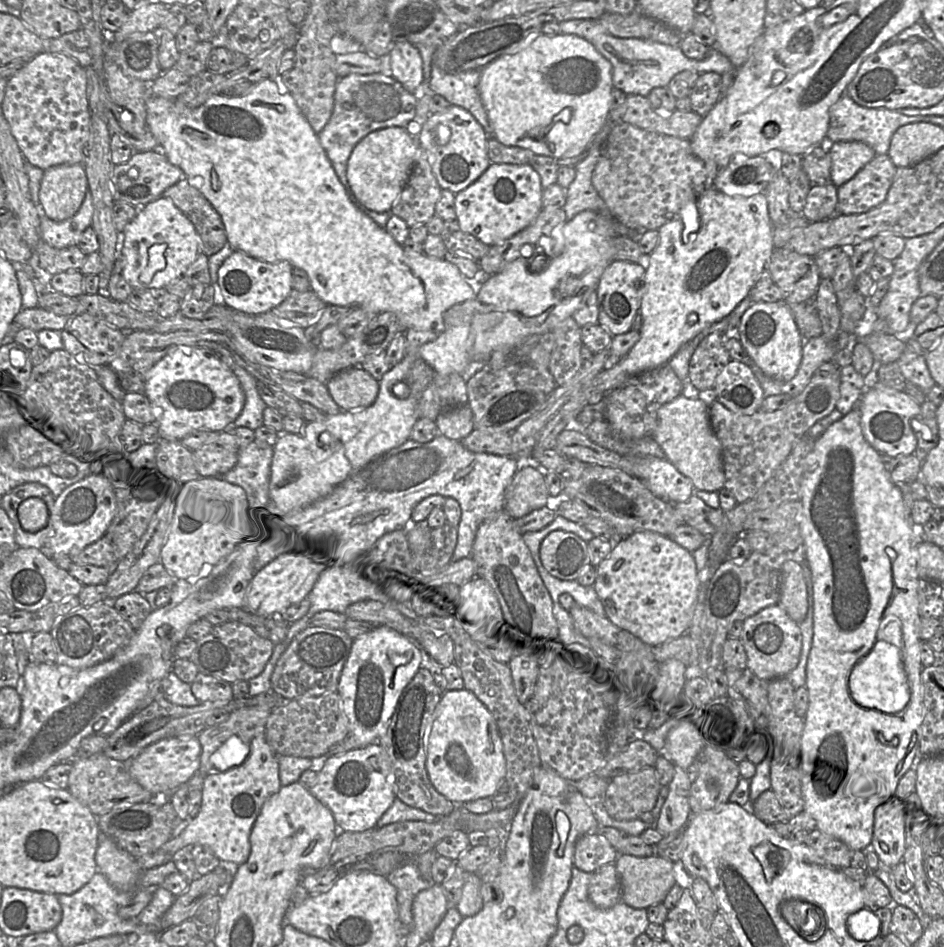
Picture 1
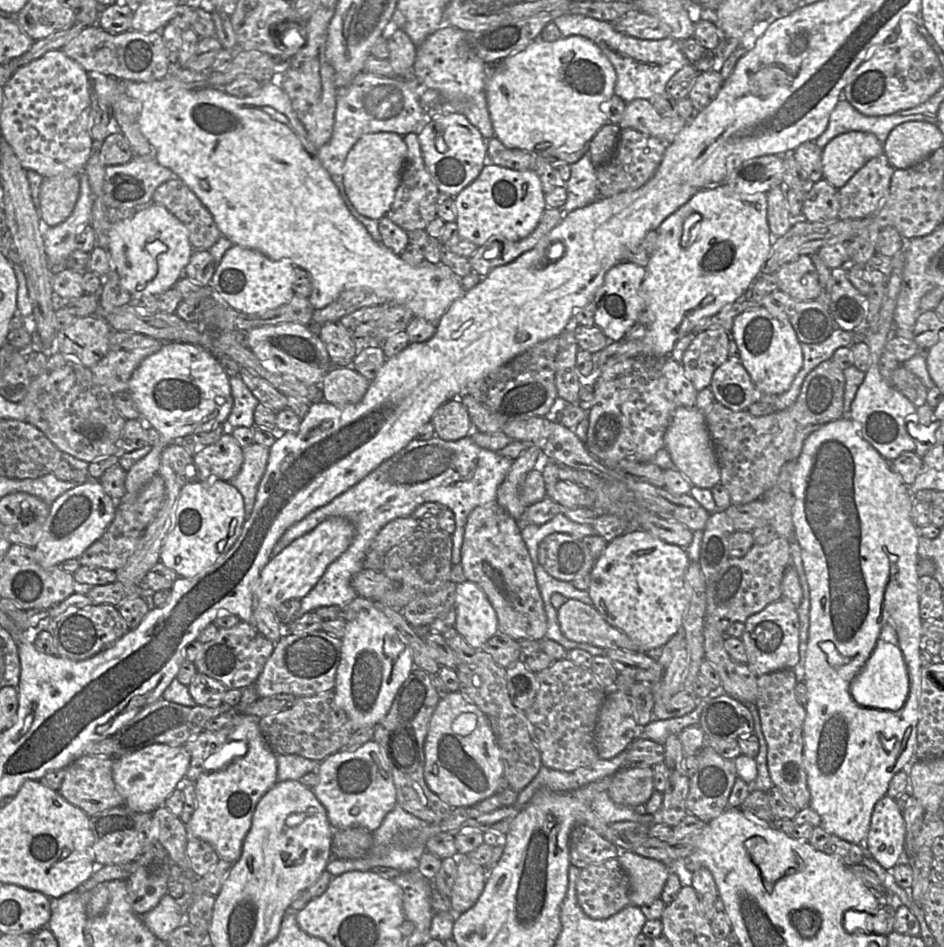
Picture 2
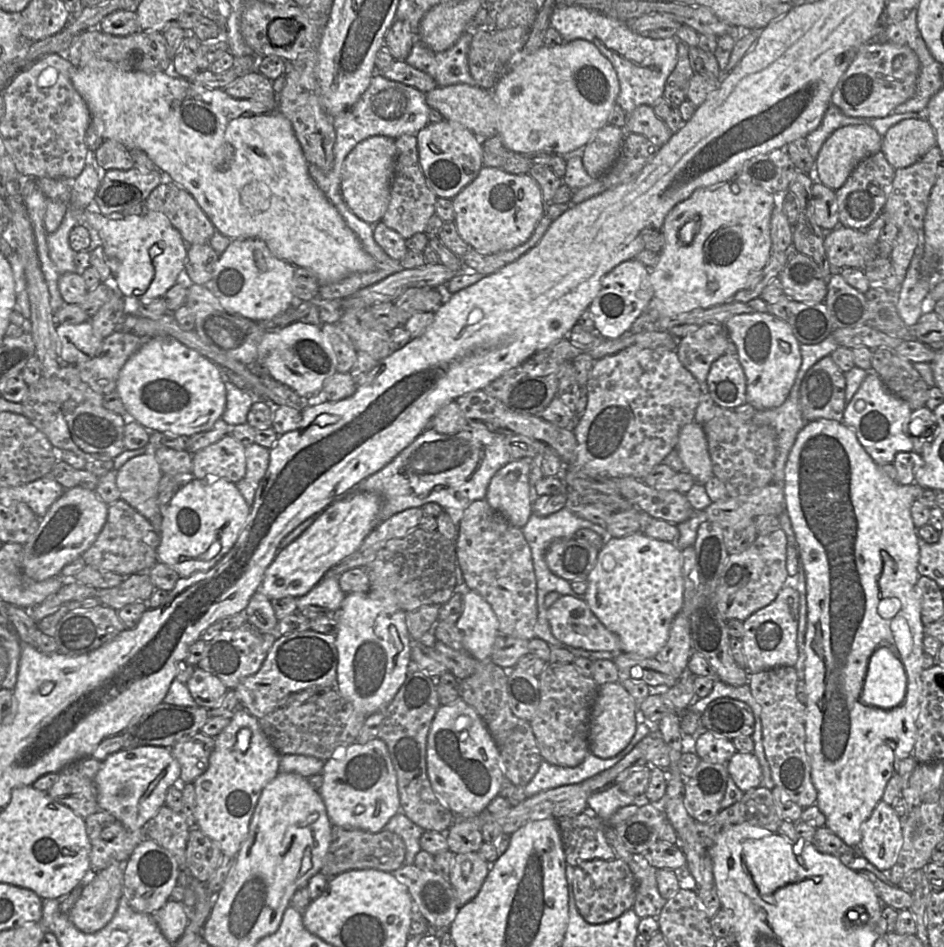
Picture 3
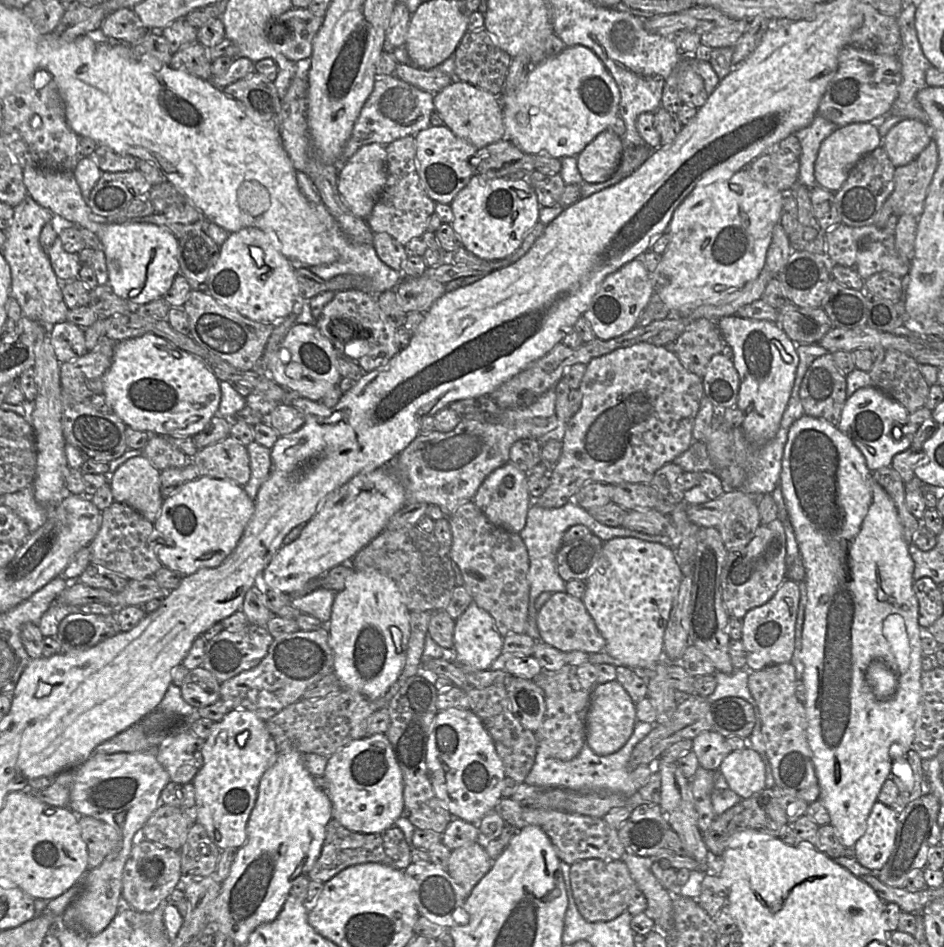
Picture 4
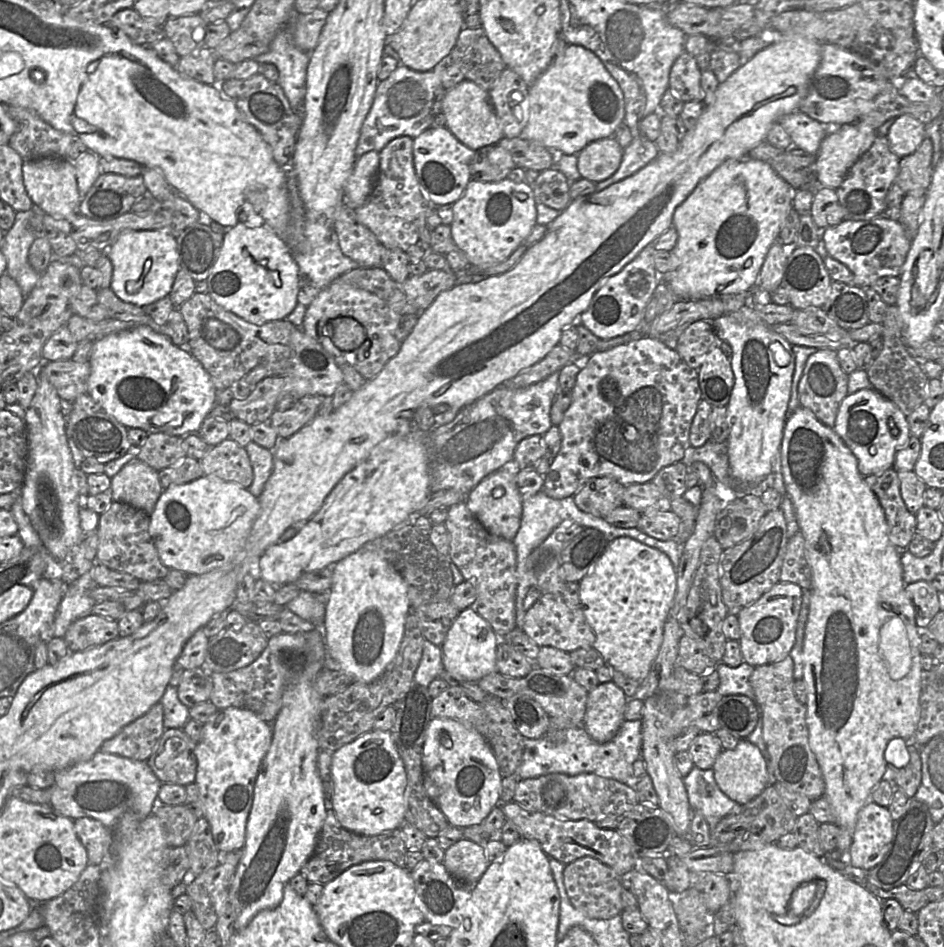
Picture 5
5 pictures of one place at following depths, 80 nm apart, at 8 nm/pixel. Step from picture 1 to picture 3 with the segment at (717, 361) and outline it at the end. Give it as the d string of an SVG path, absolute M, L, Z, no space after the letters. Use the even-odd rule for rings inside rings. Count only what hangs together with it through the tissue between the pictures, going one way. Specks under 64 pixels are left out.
M705 324L679 340L676 354L682 365L704 385L712 363L726 353L729 340L723 325Z

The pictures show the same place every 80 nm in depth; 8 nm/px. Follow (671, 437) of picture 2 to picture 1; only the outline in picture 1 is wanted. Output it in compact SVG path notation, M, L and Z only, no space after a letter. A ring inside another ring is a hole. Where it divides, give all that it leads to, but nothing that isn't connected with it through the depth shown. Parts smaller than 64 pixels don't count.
M683 394L672 401L663 404L657 411L656 426L652 431L652 438L661 447L665 458L684 476L688 477L695 489L705 491L719 491L724 488L725 474L721 444L716 437L709 418L709 406L698 398L687 398Z

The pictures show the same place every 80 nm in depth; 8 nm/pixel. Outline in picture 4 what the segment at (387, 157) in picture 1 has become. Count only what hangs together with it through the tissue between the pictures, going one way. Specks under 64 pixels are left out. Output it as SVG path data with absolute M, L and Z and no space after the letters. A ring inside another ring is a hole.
M371 143L362 146L344 164L340 164L338 189L349 207L356 216L367 219L379 197L381 196L387 181L387 151L386 145Z

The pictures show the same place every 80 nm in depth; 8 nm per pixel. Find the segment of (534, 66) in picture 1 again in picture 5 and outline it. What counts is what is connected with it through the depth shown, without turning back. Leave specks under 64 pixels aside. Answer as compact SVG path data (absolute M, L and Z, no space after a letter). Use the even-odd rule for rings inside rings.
M568 44L563 56L552 61L528 88L528 95L529 120L518 138L536 142L548 150L557 150L565 155L577 155L591 142L612 137L625 117L623 93L618 83L594 53L578 45Z

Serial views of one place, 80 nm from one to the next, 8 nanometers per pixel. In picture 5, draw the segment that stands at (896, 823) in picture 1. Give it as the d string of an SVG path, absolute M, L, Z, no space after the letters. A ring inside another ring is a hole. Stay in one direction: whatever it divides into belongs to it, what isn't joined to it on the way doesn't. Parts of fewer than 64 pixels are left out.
M868 801L858 813L849 849L849 864L869 871L887 853L893 836L893 818L887 807Z

